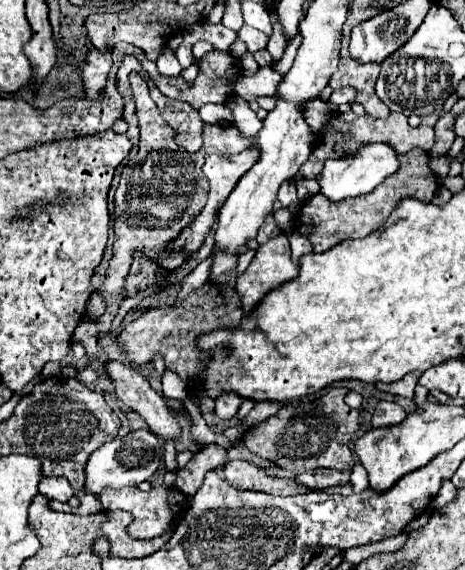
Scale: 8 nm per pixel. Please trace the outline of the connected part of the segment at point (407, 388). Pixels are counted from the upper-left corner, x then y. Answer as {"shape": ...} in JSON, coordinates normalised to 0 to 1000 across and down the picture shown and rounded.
{"shape":[[[882,653],[873,656],[869,663],[852,667],[852,670],[839,670],[839,674],[826,674],[826,670],[813,670],[809,681],[822,684],[822,688],[839,688],[839,691],[856,691],[856,695],[873,695],[873,698],[890,698],[890,681],[895,681],[895,667],[899,667],[903,653]]]}

